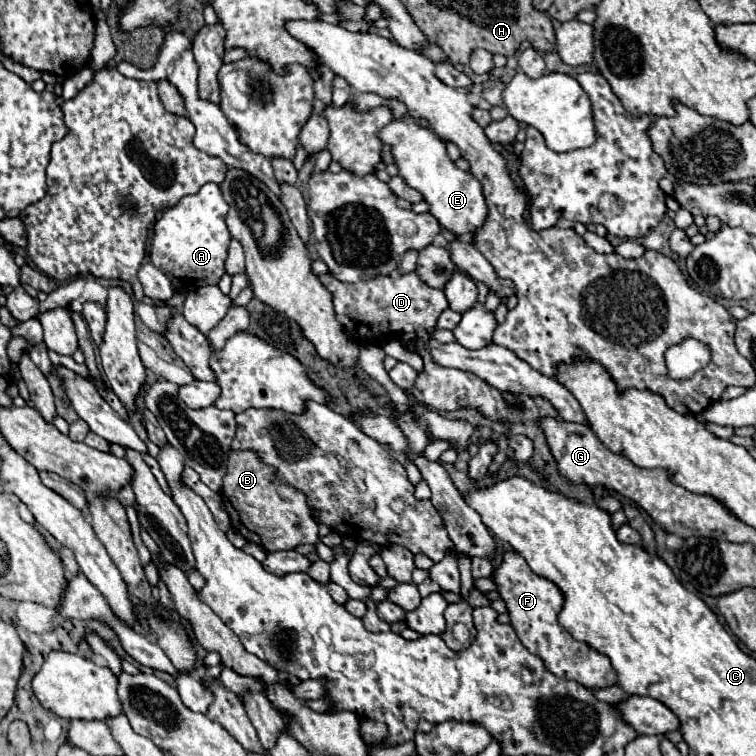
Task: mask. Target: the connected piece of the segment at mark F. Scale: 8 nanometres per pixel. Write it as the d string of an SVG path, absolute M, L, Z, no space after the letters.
M515 550L503 554L501 564L491 574L495 590L507 606L511 626L515 628L521 644L535 656L545 662L545 668L559 678L575 680L585 688L605 688L617 682L617 676L611 668L611 662L601 652L595 652L589 644L575 640L567 630L557 624L557 614L563 608L561 590L543 576L531 572L523 556Z

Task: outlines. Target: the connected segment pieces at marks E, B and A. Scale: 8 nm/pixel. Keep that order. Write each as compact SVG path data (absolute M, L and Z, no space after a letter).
M411 116L403 120L393 120L387 124L379 138L391 146L395 164L399 166L399 176L405 178L407 186L417 190L429 204L429 214L437 218L441 228L455 236L475 234L487 220L487 204L481 192L481 184L469 172L459 170L445 152L445 142L439 140L433 130L421 128Z
M251 450L229 454L221 496L231 526L243 534L245 540L259 544L265 552L293 550L299 544L315 544L319 540L317 520L303 492L281 484L273 476L273 468L263 464Z
M205 184L193 196L183 196L179 204L167 208L153 226L153 240L149 248L151 262L161 268L171 280L185 284L185 290L195 290L205 284L217 284L225 274L225 258L231 234L225 224L227 202L217 184Z

